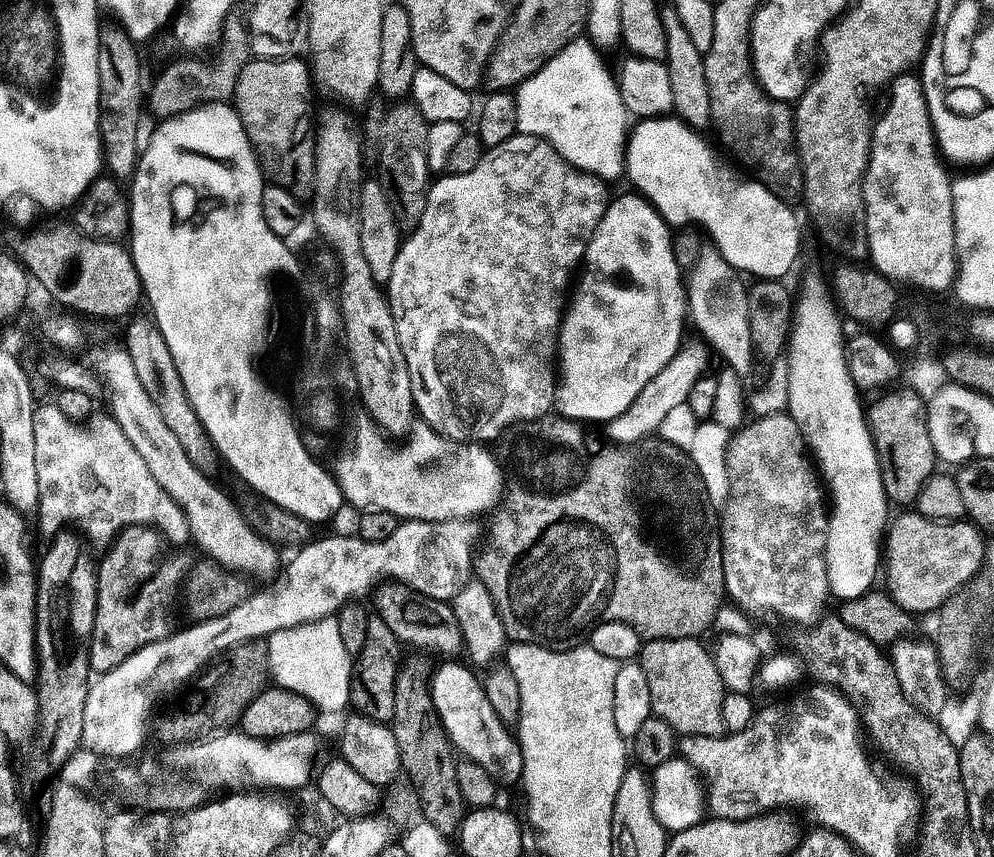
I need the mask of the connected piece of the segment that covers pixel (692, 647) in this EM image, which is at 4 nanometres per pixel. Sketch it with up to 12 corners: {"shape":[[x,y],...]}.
{"shape":[[699,639],[650,641],[654,716],[723,736],[726,689]]}

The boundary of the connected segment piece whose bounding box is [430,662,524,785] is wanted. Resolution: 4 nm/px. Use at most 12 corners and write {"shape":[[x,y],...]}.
{"shape":[[456,663],[430,681],[439,727],[465,761],[519,785],[519,739],[481,677]]}

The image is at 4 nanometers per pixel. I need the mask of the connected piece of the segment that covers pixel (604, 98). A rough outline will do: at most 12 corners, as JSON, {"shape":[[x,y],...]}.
{"shape":[[580,37],[517,91],[519,133],[612,184],[632,116]]}

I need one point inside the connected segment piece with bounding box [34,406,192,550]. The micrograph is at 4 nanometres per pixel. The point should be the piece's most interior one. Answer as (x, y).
(83, 479)

